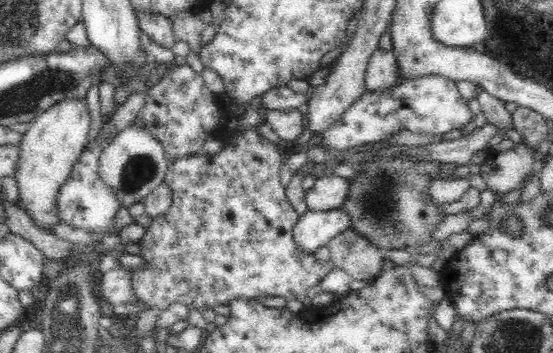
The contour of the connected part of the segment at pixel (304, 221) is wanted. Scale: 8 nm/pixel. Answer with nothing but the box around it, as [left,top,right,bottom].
[292,209,348,254]

